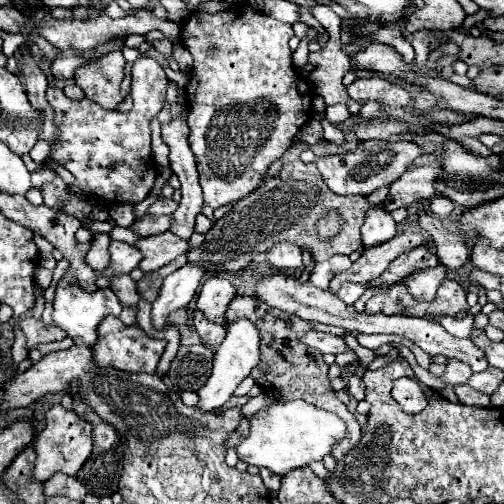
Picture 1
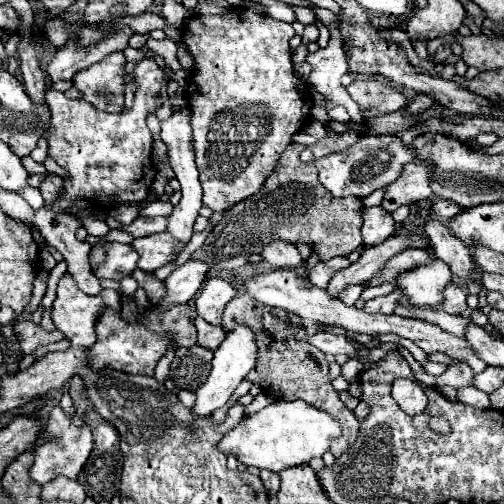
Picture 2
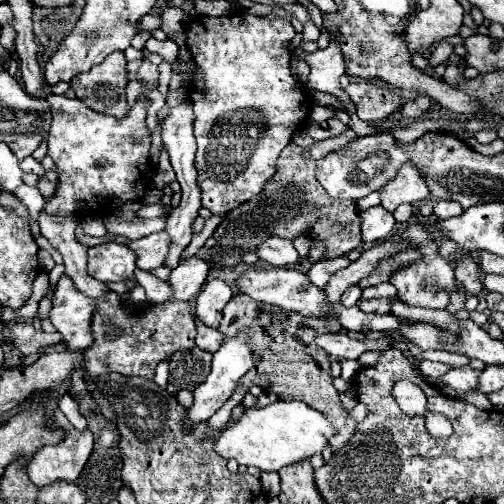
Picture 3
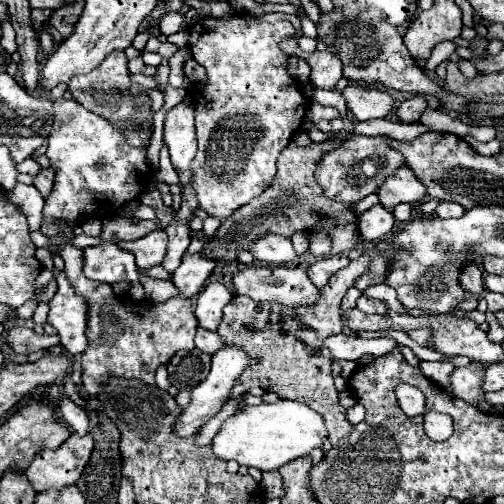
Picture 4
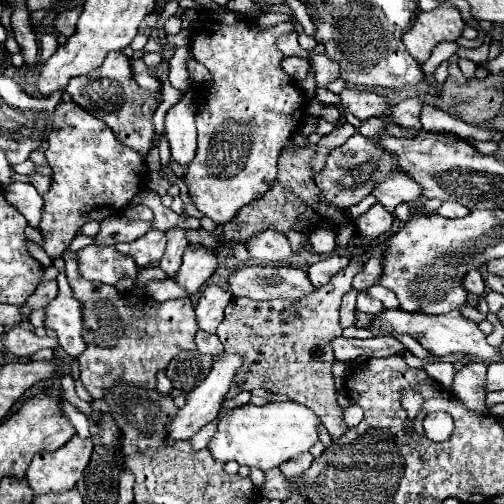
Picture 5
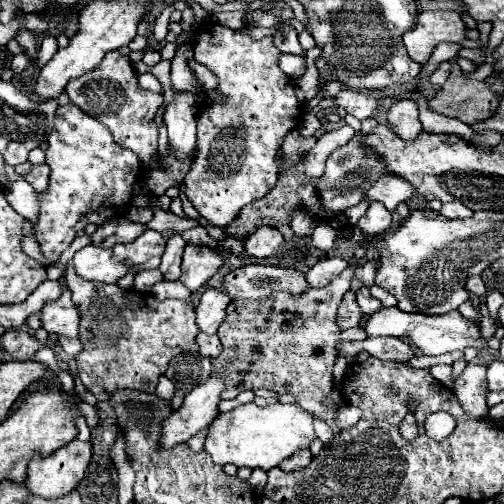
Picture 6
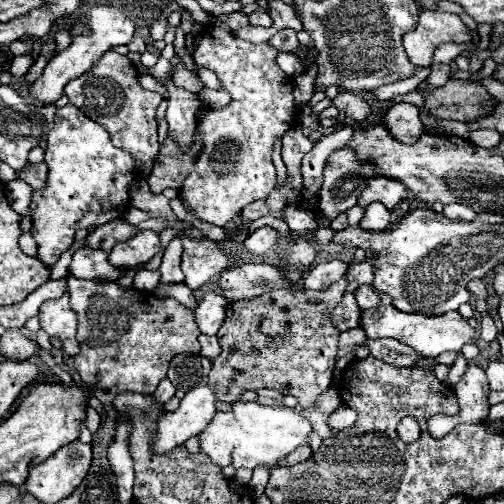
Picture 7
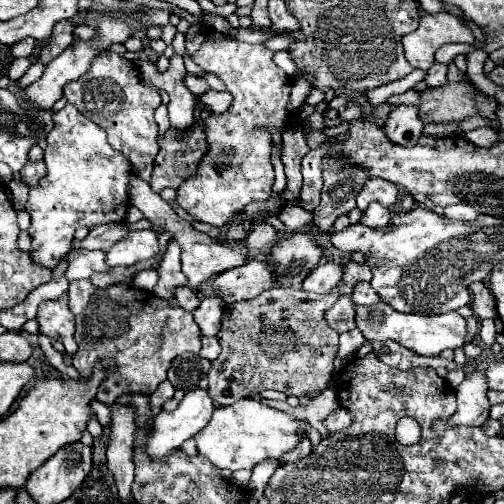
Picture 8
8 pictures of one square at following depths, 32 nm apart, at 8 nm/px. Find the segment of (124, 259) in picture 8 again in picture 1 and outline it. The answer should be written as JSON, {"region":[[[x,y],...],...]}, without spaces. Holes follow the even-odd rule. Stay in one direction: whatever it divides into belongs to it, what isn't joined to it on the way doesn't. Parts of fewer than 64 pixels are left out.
{"region":[[[172,232],[140,238],[134,246],[140,248],[140,252],[142,252],[142,260],[140,260],[138,268],[144,274],[156,272],[158,268],[170,264],[172,260],[176,260],[180,254],[184,254],[188,250],[188,242],[180,240]]]}

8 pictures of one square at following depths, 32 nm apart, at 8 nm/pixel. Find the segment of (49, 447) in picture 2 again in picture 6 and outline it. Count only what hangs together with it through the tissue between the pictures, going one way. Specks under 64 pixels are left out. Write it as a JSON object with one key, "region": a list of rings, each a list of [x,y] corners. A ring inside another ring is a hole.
{"region":[[[72,440],[46,458],[34,456],[34,460],[28,464],[28,478],[24,484],[30,494],[46,500],[64,496],[84,478],[90,458],[92,444]]]}

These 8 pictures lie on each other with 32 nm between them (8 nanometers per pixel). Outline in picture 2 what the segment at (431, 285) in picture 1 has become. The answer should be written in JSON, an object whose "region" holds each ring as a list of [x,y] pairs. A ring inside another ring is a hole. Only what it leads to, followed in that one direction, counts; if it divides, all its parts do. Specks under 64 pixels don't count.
{"region":[[[434,258],[432,264],[420,264],[408,272],[402,272],[396,278],[396,286],[404,292],[408,302],[414,306],[438,306],[438,304],[442,304],[444,302],[442,292],[448,284],[452,284],[452,270],[440,258]]]}

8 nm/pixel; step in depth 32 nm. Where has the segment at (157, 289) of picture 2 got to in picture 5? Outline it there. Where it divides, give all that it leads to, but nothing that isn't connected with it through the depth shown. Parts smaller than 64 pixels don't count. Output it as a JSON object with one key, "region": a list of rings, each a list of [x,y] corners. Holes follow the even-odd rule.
{"region":[[[170,278],[150,282],[145,292],[158,302],[164,302],[168,298],[188,298],[188,292],[184,292],[184,288],[180,288],[180,284],[176,284],[176,280],[170,280]]]}

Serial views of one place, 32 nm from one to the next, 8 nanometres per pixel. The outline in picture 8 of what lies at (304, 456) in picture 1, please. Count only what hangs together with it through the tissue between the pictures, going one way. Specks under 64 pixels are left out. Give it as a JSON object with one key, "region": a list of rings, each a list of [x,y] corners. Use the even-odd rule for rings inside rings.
{"region":[[[238,400],[232,406],[216,408],[212,412],[210,424],[202,428],[194,440],[200,456],[206,456],[216,468],[228,470],[252,470],[258,462],[266,458],[280,458],[284,452],[292,450],[300,438],[294,434],[298,428],[306,430],[306,424],[282,410],[270,408],[258,400]]]}

